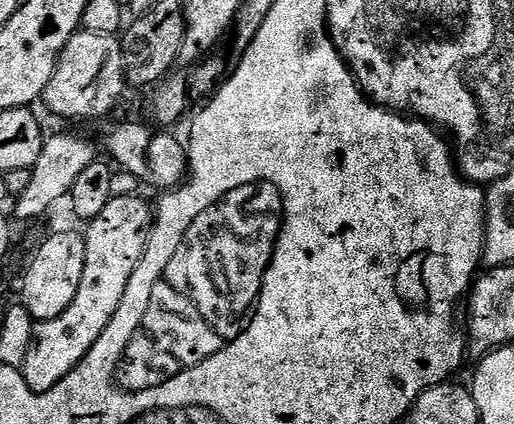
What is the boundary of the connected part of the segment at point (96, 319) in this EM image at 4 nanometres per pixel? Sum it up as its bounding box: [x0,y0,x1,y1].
[21,196,155,393]

